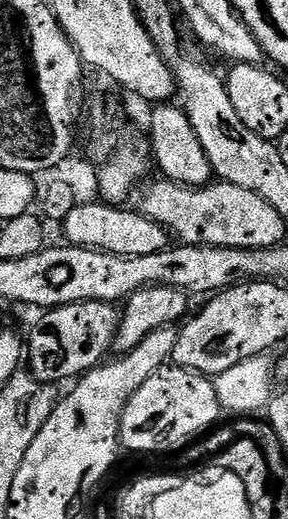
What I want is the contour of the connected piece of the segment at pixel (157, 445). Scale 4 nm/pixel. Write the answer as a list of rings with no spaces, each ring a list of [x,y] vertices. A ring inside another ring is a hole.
[[[167,364],[152,372],[140,392],[128,400],[122,417],[120,442],[125,449],[127,446],[138,454],[158,454],[161,450],[178,452],[203,437],[222,413],[214,382],[207,375]]]

